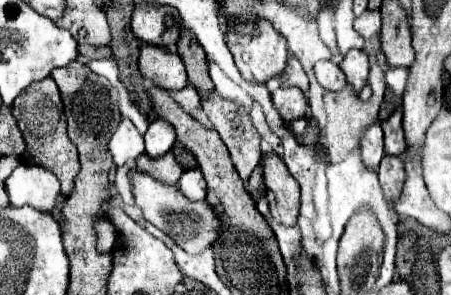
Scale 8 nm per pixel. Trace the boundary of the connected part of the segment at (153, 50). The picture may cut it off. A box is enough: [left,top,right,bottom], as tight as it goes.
[139,44,187,90]

